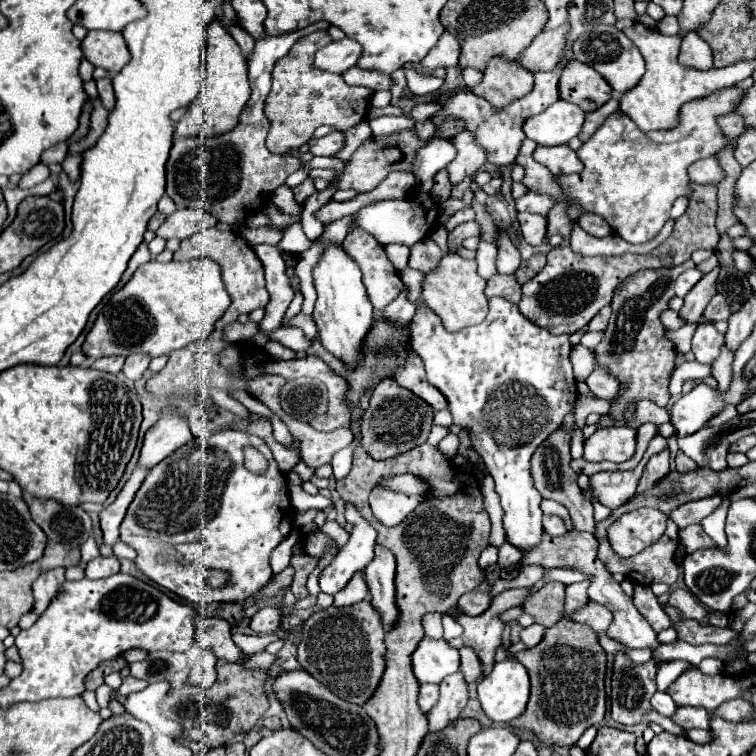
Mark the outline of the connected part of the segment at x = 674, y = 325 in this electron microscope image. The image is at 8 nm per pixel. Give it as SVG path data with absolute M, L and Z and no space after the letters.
M667 309L661 314L660 320L668 330L678 330L685 324L685 321L679 317L678 313L671 309Z

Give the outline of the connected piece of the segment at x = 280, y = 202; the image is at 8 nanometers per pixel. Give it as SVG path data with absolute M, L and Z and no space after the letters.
M285 184L281 188L277 188L277 192L273 192L273 202L277 204L277 208L281 208L281 212L285 212L285 216L303 214L303 208L297 208L297 202L293 200L293 192Z

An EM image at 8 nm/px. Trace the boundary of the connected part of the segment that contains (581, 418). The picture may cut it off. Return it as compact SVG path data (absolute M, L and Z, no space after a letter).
M581 396L581 398L577 400L577 416L575 416L577 424L575 424L575 428L583 428L583 426L585 426L585 418L587 418L591 412L607 414L607 412L609 412L609 400Z

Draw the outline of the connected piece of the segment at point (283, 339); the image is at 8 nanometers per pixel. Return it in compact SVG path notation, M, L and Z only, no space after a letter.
M277 328L271 334L271 338L281 342L285 348L295 348L295 350L309 350L313 346L313 340L307 338L301 328Z

